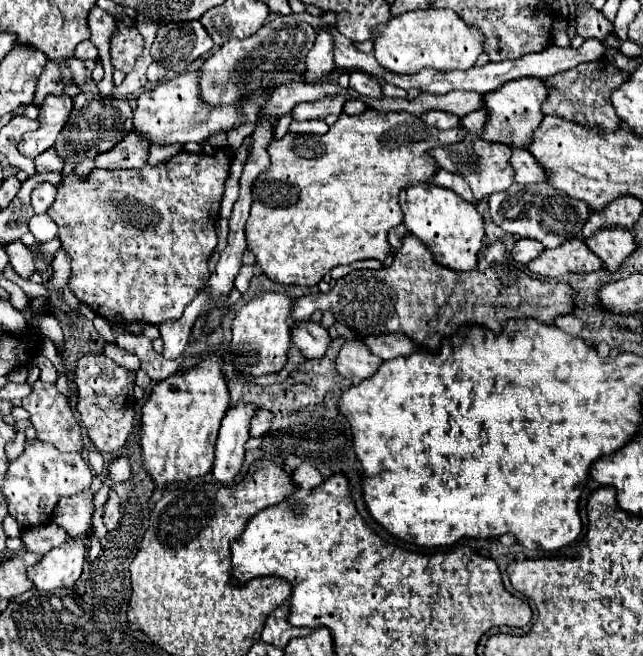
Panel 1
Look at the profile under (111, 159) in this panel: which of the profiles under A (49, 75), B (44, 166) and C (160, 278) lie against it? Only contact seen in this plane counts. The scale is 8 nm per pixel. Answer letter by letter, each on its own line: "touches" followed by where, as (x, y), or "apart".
A: apart
B: apart
C: touches (119, 169)

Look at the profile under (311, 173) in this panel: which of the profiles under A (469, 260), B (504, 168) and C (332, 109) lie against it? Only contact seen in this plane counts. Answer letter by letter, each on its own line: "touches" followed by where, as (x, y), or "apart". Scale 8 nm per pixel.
A: touches (402, 190)
B: touches (445, 144)
C: touches (337, 119)

